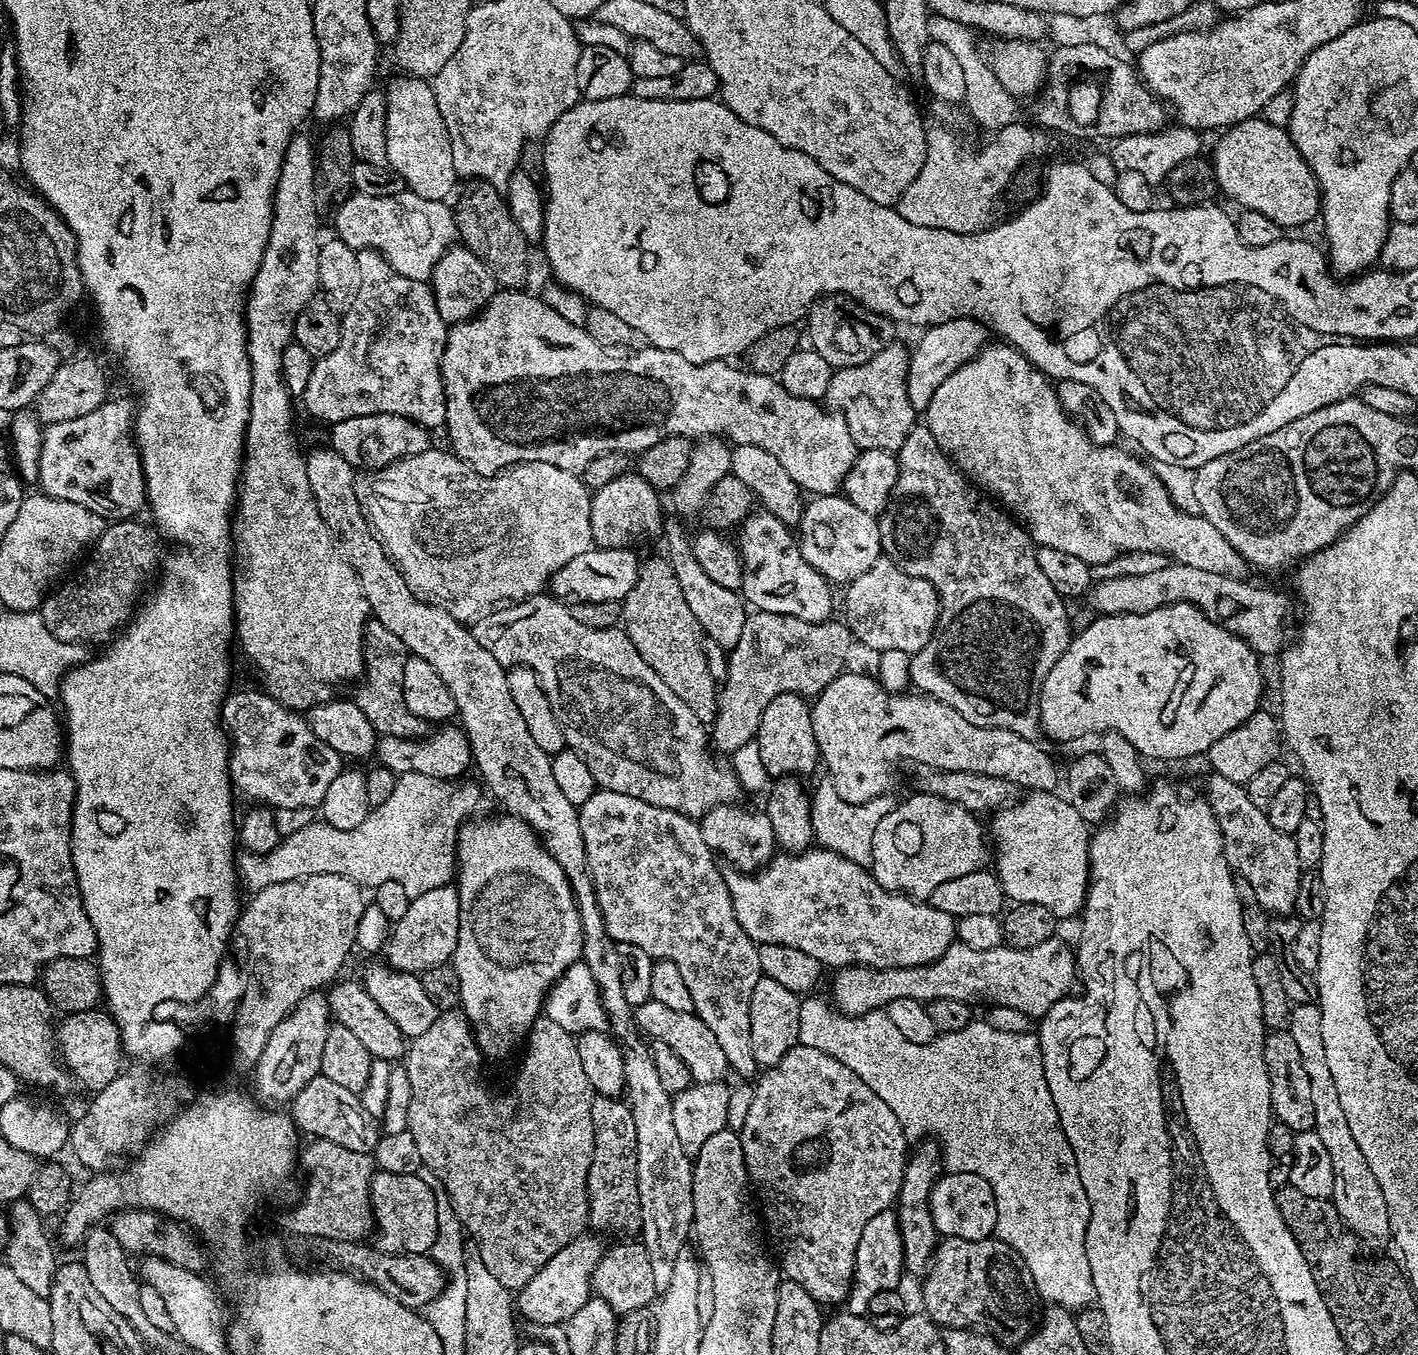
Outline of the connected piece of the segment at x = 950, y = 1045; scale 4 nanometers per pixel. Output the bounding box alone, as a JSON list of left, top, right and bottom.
[798,997,1096,1310]

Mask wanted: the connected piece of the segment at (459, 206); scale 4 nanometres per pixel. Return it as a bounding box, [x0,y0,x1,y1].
[454,182,530,290]

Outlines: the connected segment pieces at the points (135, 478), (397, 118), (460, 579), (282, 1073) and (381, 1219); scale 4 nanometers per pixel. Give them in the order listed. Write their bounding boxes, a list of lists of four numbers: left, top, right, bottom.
[[38,398,146,521],[382,74,458,201],[356,446,594,626],[253,990,332,1108],[372,1171,438,1254]]

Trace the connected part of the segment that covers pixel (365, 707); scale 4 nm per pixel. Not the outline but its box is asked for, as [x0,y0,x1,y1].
[354,618,426,740]

